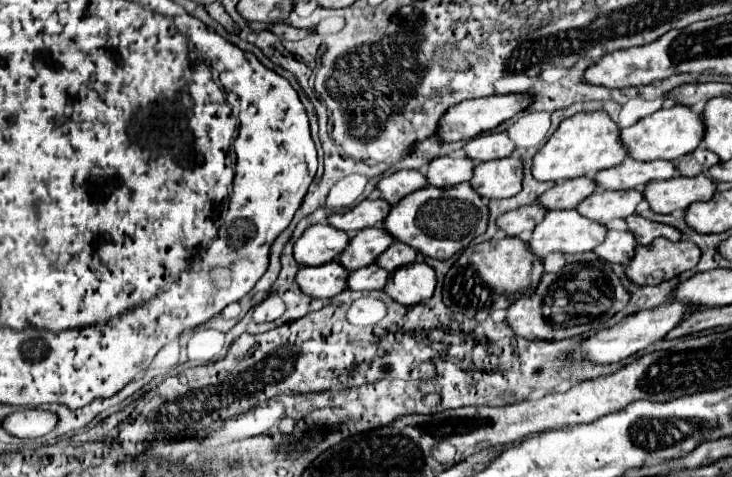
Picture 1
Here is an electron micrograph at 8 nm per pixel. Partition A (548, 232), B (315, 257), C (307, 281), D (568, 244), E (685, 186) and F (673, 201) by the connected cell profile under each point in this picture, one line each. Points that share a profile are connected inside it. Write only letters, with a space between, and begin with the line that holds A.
A D
B
C
E F

